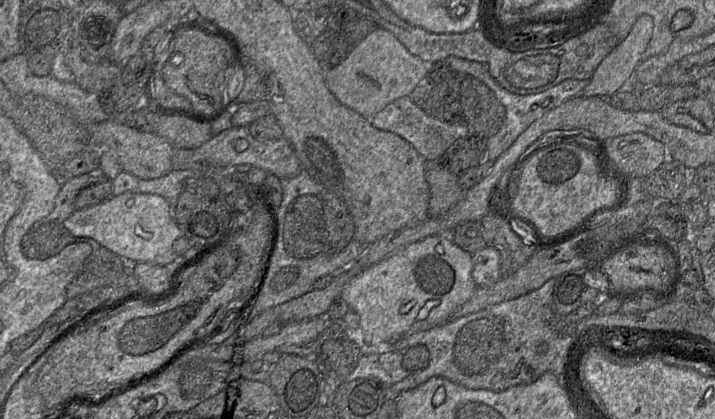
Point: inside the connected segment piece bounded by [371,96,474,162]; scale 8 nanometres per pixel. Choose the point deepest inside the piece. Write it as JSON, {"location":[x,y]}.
{"location":[430,137]}

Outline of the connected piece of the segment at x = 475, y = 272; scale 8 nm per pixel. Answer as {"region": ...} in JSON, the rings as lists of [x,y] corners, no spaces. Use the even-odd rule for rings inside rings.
{"region":[[[486,246],[472,254],[472,278],[477,287],[489,287],[502,277],[502,264],[497,249]]]}

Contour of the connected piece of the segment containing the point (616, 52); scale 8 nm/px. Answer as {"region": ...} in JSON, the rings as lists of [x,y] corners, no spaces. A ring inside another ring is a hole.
{"region":[[[649,15],[640,16],[631,31],[612,51],[600,62],[582,95],[608,98],[617,91],[633,91],[635,88],[635,70],[642,61],[642,55],[650,42],[654,29],[653,18]]]}

